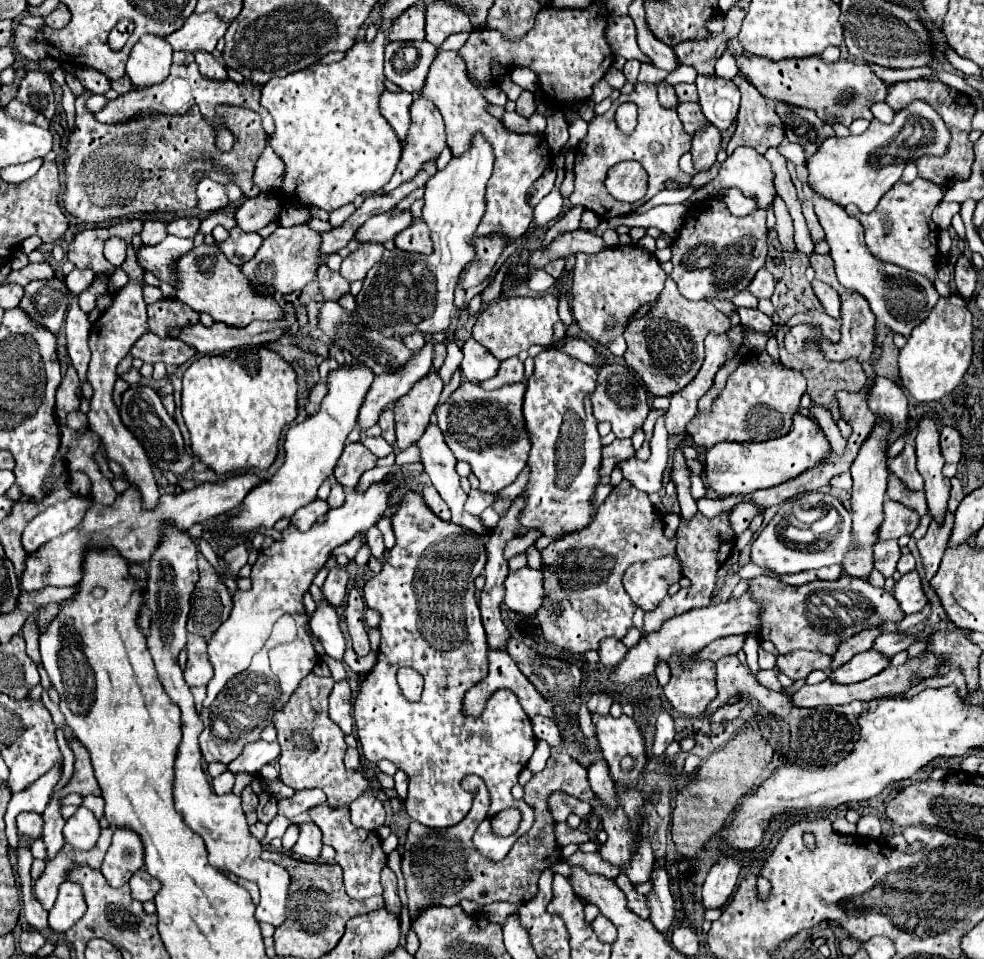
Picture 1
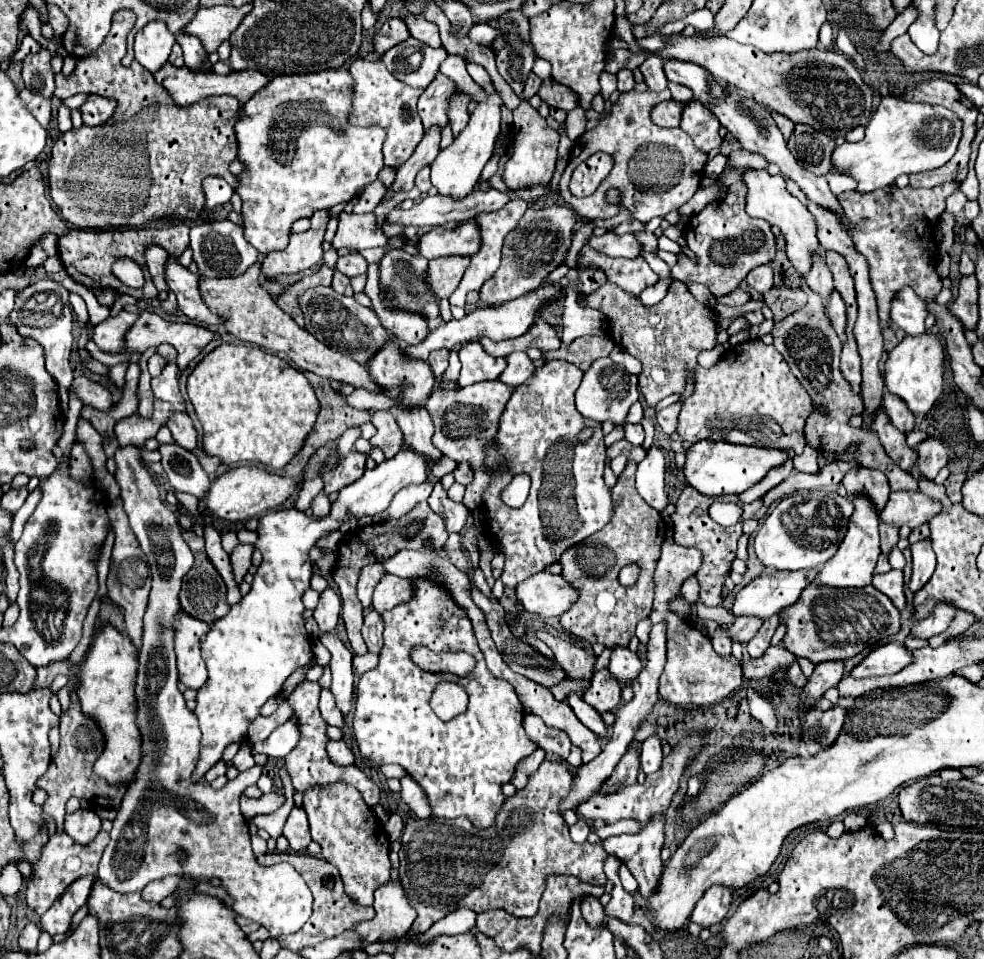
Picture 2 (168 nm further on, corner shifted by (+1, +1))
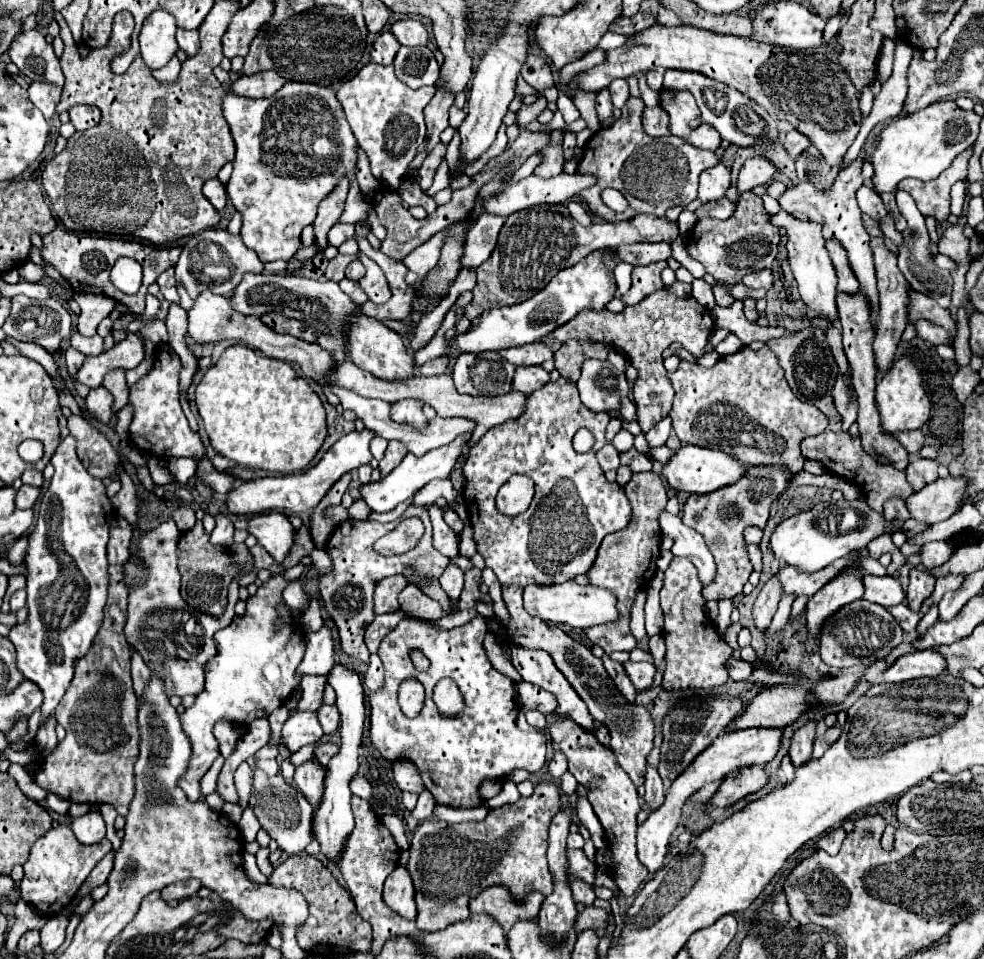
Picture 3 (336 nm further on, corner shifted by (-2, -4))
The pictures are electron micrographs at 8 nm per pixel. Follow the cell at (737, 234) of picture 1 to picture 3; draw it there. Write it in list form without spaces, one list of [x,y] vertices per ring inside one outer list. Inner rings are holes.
[[[744,192],[730,218],[718,220],[718,218],[706,216],[706,218],[700,218],[692,228],[686,248],[688,248],[688,254],[694,260],[700,260],[706,272],[714,276],[716,284],[712,286],[712,290],[718,306],[730,306],[734,302],[734,298],[726,290],[728,286],[738,284],[750,272],[770,268],[770,264],[774,262],[778,254],[780,234],[778,234],[778,228],[766,220],[766,216],[768,214],[762,206],[762,200],[752,192]]]

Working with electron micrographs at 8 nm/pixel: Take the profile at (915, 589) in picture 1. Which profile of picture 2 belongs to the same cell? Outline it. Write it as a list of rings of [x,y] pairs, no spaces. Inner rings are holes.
[[[889,571],[889,573],[875,573],[871,585],[885,593],[893,605],[901,611],[905,609],[905,595],[903,595],[903,571]]]

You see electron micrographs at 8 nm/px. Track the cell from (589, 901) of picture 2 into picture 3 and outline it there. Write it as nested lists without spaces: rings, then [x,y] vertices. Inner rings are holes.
[[[576,880],[576,882],[574,882],[574,886],[570,886],[570,888],[572,888],[572,898],[574,898],[574,902],[584,904],[584,906],[594,906],[596,896],[594,896],[592,886],[582,884],[580,880]]]

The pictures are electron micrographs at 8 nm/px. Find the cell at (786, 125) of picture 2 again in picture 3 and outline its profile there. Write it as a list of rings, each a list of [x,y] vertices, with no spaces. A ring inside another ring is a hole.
[[[792,130],[792,132],[788,132],[788,134],[784,136],[784,146],[786,146],[788,150],[794,150],[796,154],[798,154],[798,152],[804,152],[808,144],[810,144],[810,142],[808,142],[798,130]]]

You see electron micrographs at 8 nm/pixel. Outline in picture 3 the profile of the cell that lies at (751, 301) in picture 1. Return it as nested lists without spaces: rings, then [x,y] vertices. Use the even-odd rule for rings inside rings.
[[[736,300],[732,306],[728,308],[720,308],[720,306],[714,306],[712,310],[712,316],[714,316],[714,322],[718,328],[726,328],[730,330],[732,334],[736,334],[744,344],[750,344],[752,340],[762,340],[762,342],[768,342],[770,338],[778,338],[778,336],[784,336],[786,330],[780,328],[780,326],[766,326],[766,328],[760,328],[760,326],[754,326],[750,324],[746,318],[744,318],[744,304],[742,300]]]

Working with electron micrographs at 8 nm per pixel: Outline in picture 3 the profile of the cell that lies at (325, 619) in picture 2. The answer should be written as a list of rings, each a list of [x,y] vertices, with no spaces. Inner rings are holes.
[[[324,624],[320,630],[306,636],[306,656],[300,664],[304,674],[326,674],[334,664],[334,640],[330,624]]]

